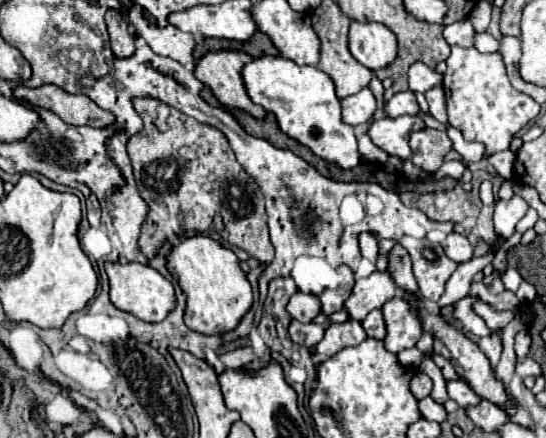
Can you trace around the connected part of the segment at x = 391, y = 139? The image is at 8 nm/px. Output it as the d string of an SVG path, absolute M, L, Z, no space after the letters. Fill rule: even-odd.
M401 115L397 119L385 117L381 121L371 123L369 137L385 153L395 155L399 159L409 159L409 155L411 155L411 149L407 143L409 135L411 135L411 131L417 131L423 127L425 127L425 123L415 115Z

